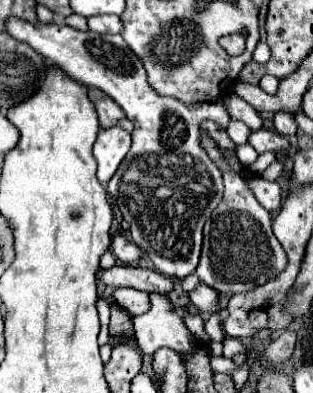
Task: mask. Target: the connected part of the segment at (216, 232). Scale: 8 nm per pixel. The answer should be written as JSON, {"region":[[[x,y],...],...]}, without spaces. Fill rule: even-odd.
{"region":[[[202,133],[200,145],[206,149],[208,157],[222,171],[224,199],[206,219],[198,277],[202,283],[206,283],[208,287],[216,289],[222,295],[248,293],[250,289],[256,289],[268,283],[272,277],[280,275],[286,269],[288,259],[276,235],[272,233],[272,215],[258,203],[254,193],[248,189],[246,181],[228,167],[222,153],[218,151],[218,143]]]}

